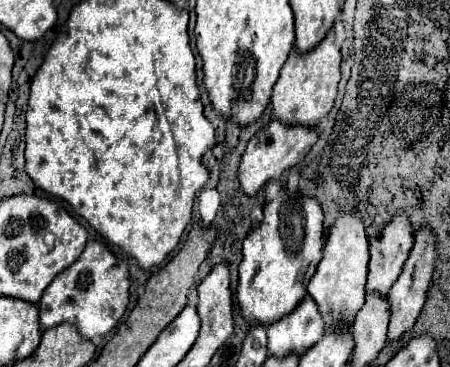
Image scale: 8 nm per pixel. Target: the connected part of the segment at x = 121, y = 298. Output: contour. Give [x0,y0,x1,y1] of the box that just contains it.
[39,241,129,339]

